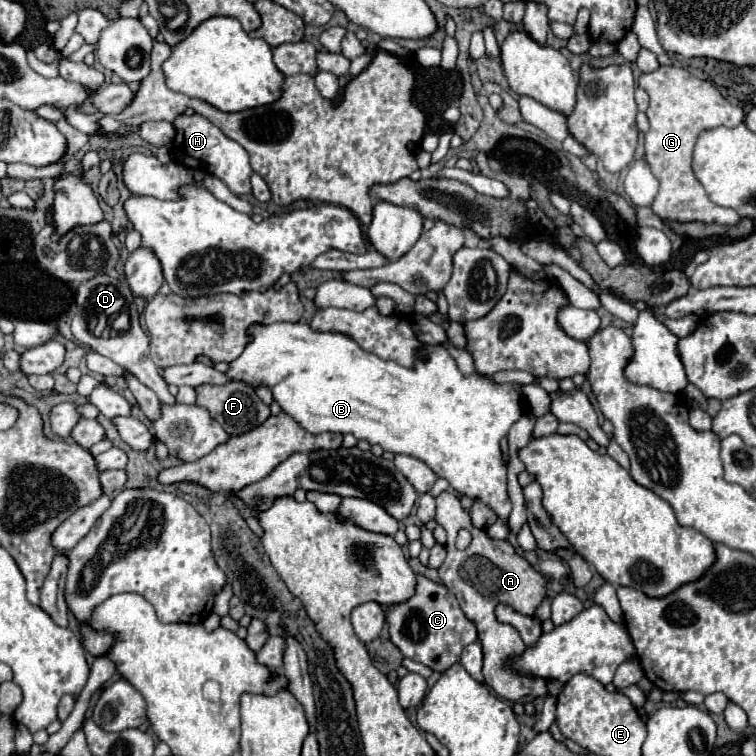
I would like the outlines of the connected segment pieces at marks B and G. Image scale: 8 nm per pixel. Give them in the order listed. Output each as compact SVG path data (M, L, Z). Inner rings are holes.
M275 322L275 324L269 324L269 326L251 326L251 336L253 336L253 342L247 344L245 352L231 362L231 368L227 372L227 376L231 380L241 380L241 382L247 382L249 386L267 386L271 392L273 392L273 398L279 402L279 406L289 414L293 416L305 430L309 430L311 434L321 434L321 432L341 432L341 434L353 434L355 438L359 440L367 440L371 444L379 444L383 450L389 450L393 454L415 454L415 458L423 458L423 462L427 462L427 466L431 466L431 470L435 470L435 474L439 478L445 478L451 488L457 492L457 494L467 494L469 498L473 500L481 500L487 508L491 508L501 520L507 520L509 518L509 512L511 512L511 502L509 502L509 496L507 496L507 462L503 460L503 452L501 452L501 440L507 436L509 428L527 412L523 406L527 406L527 400L525 396L521 394L521 384L515 384L515 382L509 382L509 384L497 384L493 382L491 378L487 376L479 376L479 374L471 374L471 376L465 376L455 360L451 358L451 354L443 348L443 346L431 346L431 344L425 344L425 360L421 358L421 350L419 350L419 358L417 358L417 364L413 368L405 368L397 362L391 362L391 360L381 360L379 356L371 354L371 352L365 352L363 348L359 348L359 344L347 336L347 334L323 334L323 332L313 332L307 324L293 324L293 322Z
M659 66L659 70L651 74L641 74L639 86L647 90L651 104L647 110L647 118L651 130L645 134L645 160L659 180L659 192L653 202L653 212L661 220L671 222L705 222L705 224L727 224L735 226L741 222L741 216L731 210L713 204L699 180L693 174L691 158L697 136L703 130L729 126L735 128L743 122L743 108L729 104L721 92L707 80L699 80L689 74L685 68L677 66Z

